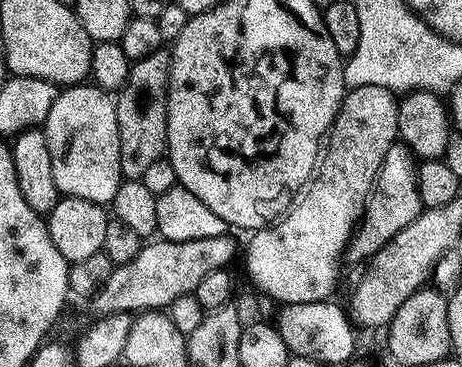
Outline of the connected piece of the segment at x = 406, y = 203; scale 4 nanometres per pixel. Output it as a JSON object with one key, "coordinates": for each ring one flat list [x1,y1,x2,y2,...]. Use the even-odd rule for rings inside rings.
{"coordinates":[[395,143,388,147,388,155,384,155,384,163,378,172,378,180,374,182,374,189,370,192,370,199,366,202,366,212,358,222,354,236,347,246,347,256,359,263,365,263,380,251,380,247,388,244,393,237,400,235,412,219,416,219,423,211,422,196,418,190,418,165,408,146]]}

